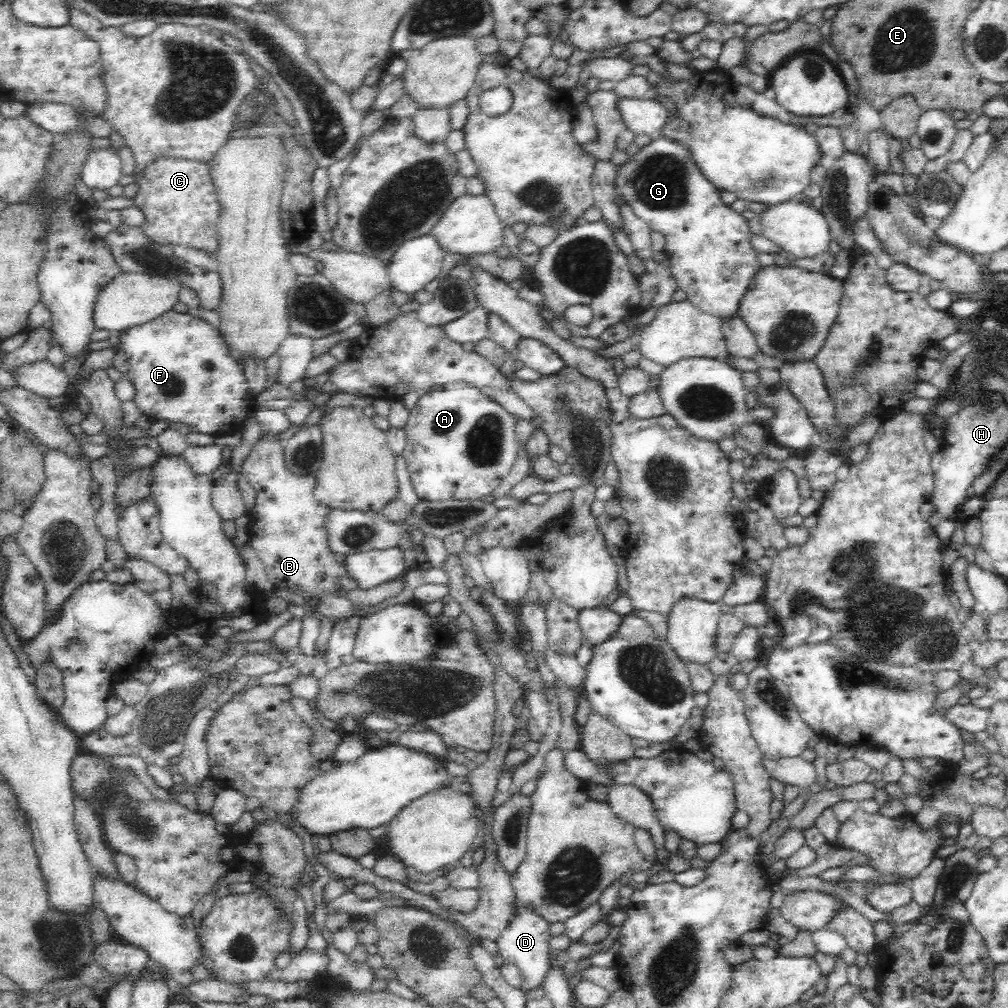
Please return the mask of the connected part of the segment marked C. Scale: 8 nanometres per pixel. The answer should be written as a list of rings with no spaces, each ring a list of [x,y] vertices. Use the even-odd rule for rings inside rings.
[[[158,157],[144,168],[141,176],[136,176],[138,193],[134,196],[134,205],[144,212],[145,220],[141,230],[153,242],[170,245],[185,245],[198,248],[210,254],[216,254],[216,222],[220,216],[220,204],[216,200],[216,188],[208,164],[192,159],[174,159],[174,157]]]

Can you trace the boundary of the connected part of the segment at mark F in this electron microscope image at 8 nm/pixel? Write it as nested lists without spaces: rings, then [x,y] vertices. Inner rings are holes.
[[[172,310],[150,322],[127,328],[119,336],[129,360],[125,375],[133,382],[136,389],[133,399],[143,414],[169,422],[184,422],[194,432],[216,437],[236,434],[243,429],[244,421],[253,409],[253,396],[242,373],[242,365],[229,355],[224,337],[207,321]]]

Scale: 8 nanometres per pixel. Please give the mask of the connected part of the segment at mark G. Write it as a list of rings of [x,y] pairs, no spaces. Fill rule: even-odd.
[[[664,135],[642,147],[628,163],[619,166],[618,172],[615,194],[621,202],[627,202],[651,230],[664,234],[671,275],[677,280],[679,289],[686,292],[687,300],[700,311],[717,316],[720,320],[738,317],[741,298],[761,268],[759,252],[751,243],[754,233],[748,226],[749,220],[722,201],[719,188],[709,182],[693,162],[687,147]]]

